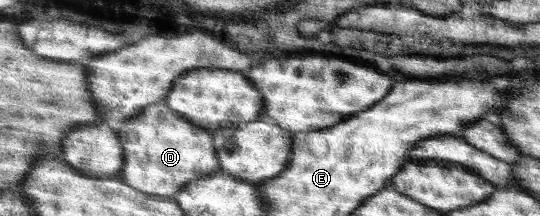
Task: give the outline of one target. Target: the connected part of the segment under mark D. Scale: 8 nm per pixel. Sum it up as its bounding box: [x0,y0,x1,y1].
[115,100,221,197]

